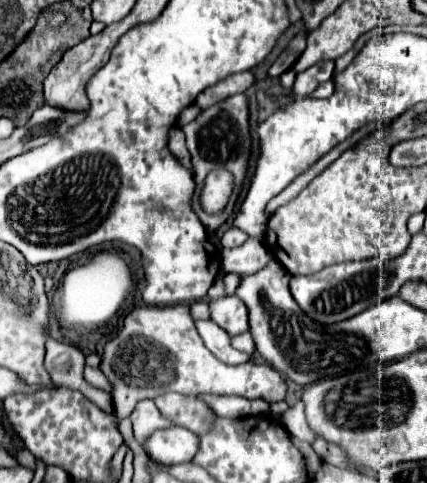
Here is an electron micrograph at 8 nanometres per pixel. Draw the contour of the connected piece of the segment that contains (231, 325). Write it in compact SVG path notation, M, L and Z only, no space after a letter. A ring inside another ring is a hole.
M224 296L208 302L210 320L228 332L228 336L238 336L248 330L248 310L244 302L234 296Z

